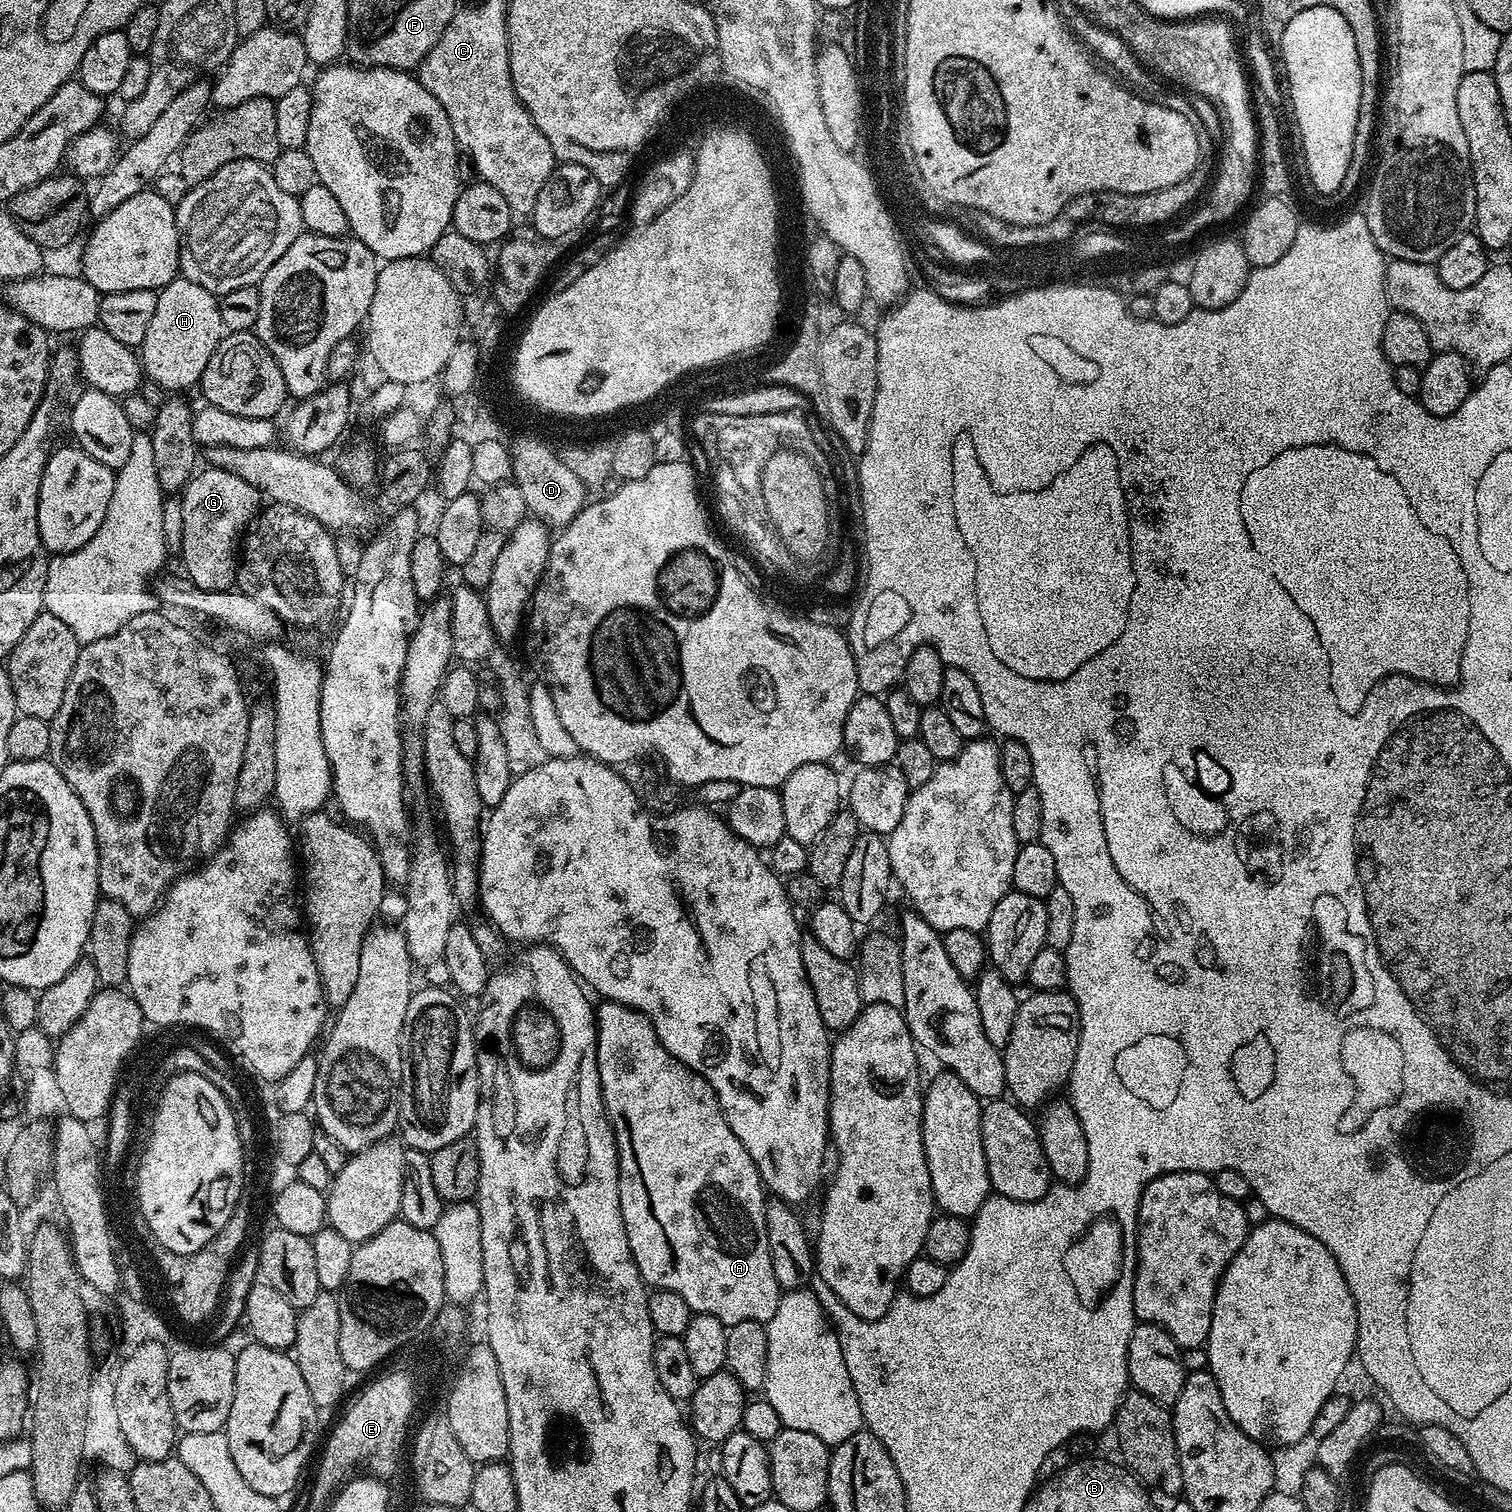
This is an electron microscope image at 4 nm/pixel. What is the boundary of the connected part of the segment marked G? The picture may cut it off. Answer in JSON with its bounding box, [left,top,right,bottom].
[178,466,262,592]

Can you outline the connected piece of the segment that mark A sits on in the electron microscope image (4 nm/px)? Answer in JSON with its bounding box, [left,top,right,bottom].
[596,1007,782,1326]

